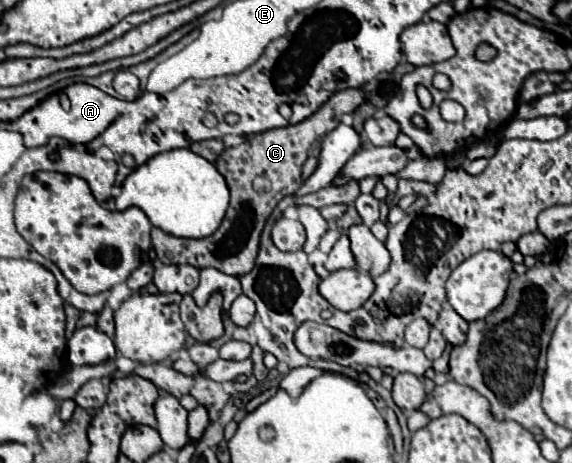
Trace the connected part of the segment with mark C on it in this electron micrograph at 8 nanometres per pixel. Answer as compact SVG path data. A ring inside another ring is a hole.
M360 89L336 91L308 119L296 125L252 135L238 147L224 149L216 161L216 169L222 173L230 189L230 207L226 211L224 221L210 237L204 237L204 239L180 239L154 227L152 247L158 259L162 263L186 263L196 269L214 267L234 277L240 277L252 271L258 255L258 247L260 247L260 235L268 215L274 211L280 199L284 199L286 195L294 195L302 185L302 165L308 159L308 149L318 139L322 139L328 131L332 131L340 123L340 117L344 113L352 113L360 103L364 103L364 93ZM258 177L266 179L266 187L254 185Z

